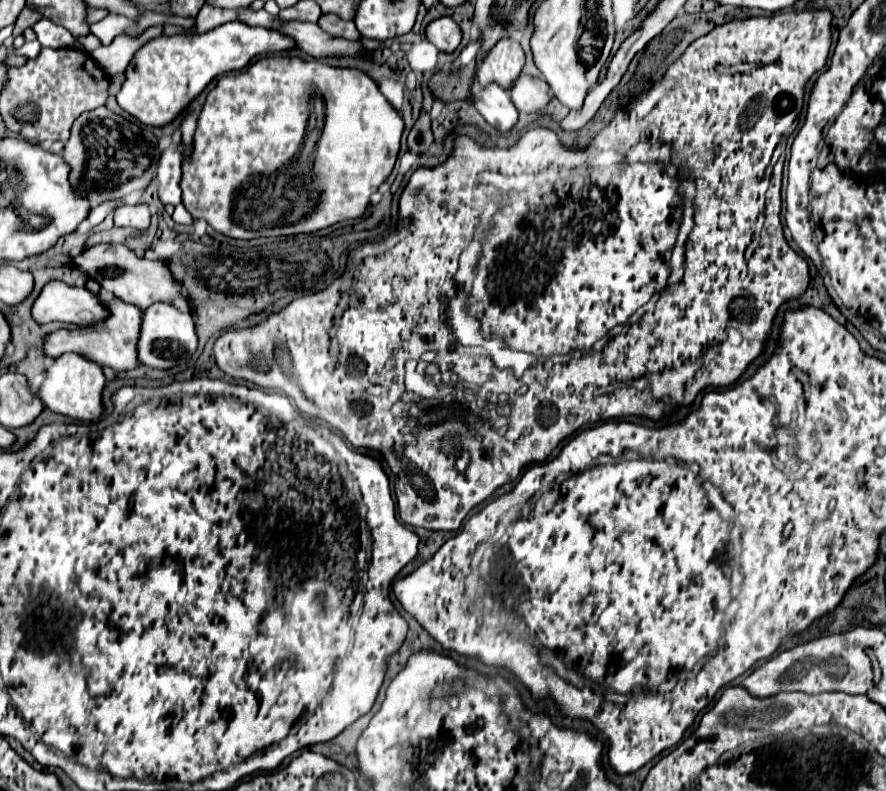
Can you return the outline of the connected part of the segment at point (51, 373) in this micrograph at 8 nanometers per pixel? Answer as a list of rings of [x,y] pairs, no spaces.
[[[62,354],[56,360],[56,364],[46,370],[46,380],[38,396],[44,402],[44,406],[56,414],[64,414],[80,422],[96,422],[104,414],[104,402],[102,402],[104,386],[106,386],[106,376],[100,364],[80,354]]]

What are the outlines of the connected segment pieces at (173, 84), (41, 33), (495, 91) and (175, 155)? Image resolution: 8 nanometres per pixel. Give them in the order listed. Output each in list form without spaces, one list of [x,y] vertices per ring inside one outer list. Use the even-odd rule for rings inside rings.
[[[240,20],[218,26],[206,34],[160,36],[134,54],[126,72],[126,82],[116,94],[116,100],[122,110],[136,116],[142,124],[162,128],[176,120],[176,116],[184,112],[216,76],[240,70],[260,54],[284,52],[292,48],[296,48],[294,38],[270,28],[248,26]]]
[[[42,18],[32,28],[34,28],[34,32],[36,32],[36,36],[38,36],[42,46],[50,46],[54,50],[72,48],[74,46],[74,36],[64,26],[56,26],[48,18]]]
[[[490,84],[488,88],[476,90],[474,106],[486,118],[486,122],[498,132],[510,132],[518,124],[518,110],[510,100],[510,92]]]
[[[177,129],[172,136],[172,146],[164,150],[160,164],[158,164],[158,198],[162,204],[182,204],[182,190],[180,190],[180,178],[182,178],[182,154],[178,144],[181,141],[181,130]]]

